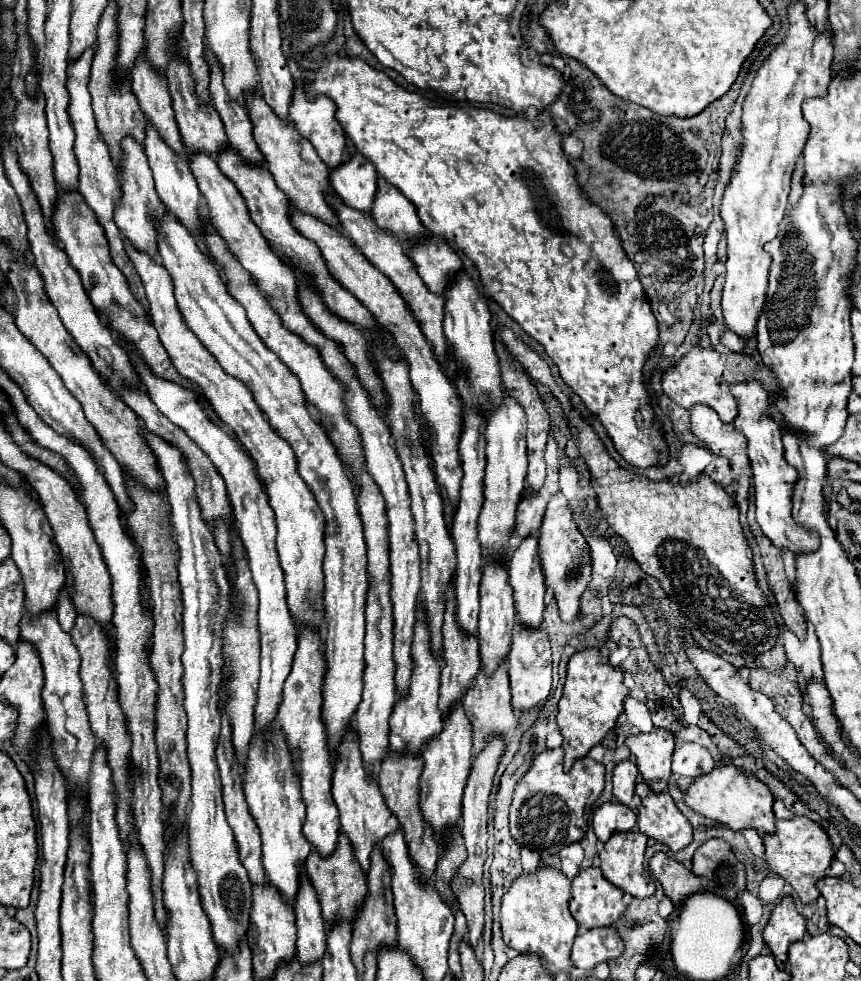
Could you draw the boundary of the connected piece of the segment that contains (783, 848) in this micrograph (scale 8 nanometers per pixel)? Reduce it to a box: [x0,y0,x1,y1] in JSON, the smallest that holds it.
[763,816,835,904]

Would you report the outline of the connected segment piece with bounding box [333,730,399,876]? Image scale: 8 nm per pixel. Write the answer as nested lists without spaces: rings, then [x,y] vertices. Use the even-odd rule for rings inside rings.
[[[351,730],[339,748],[341,758],[337,760],[335,772],[333,772],[333,782],[335,782],[335,790],[333,790],[333,800],[339,808],[339,816],[341,816],[341,832],[349,838],[349,844],[353,848],[353,856],[361,866],[361,872],[367,876],[369,874],[369,856],[371,850],[389,834],[399,830],[399,820],[397,816],[391,814],[391,810],[385,806],[385,800],[379,792],[377,782],[367,780],[365,770],[363,770],[363,762],[361,762],[361,752],[359,752],[359,744],[355,740],[355,730]]]

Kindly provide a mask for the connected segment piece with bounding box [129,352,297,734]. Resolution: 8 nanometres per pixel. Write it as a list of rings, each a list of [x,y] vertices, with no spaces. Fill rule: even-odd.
[[[129,352],[137,374],[141,376],[141,382],[149,390],[151,400],[157,404],[157,408],[179,428],[185,430],[185,434],[209,456],[209,460],[215,464],[219,474],[223,476],[227,484],[227,494],[233,506],[235,526],[243,540],[249,568],[253,574],[253,582],[259,592],[259,634],[261,634],[261,676],[259,676],[259,690],[257,690],[257,704],[255,704],[255,734],[265,734],[273,728],[273,722],[277,718],[277,708],[281,704],[281,688],[287,680],[293,664],[293,654],[297,650],[297,628],[293,624],[293,618],[289,614],[287,602],[285,602],[285,584],[283,584],[283,570],[279,564],[279,554],[275,546],[277,538],[277,526],[273,510],[269,508],[267,496],[261,488],[261,482],[255,474],[255,466],[249,460],[249,456],[241,450],[237,440],[233,440],[225,430],[215,426],[207,414],[203,412],[203,406],[199,404],[197,394],[191,388],[181,388],[173,382],[155,378],[149,368],[141,362],[141,358],[135,352]]]

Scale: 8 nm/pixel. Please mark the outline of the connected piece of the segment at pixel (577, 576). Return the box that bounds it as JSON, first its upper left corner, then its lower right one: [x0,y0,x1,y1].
[539,494,591,622]

